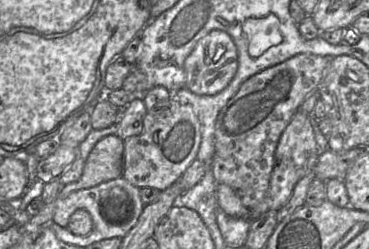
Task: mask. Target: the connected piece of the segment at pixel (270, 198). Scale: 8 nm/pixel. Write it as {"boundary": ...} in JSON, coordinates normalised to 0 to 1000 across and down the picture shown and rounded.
{"boundary":[[[808,442],[770,518],[756,558],[718,791],[678,843],[680,876],[696,876],[732,843],[756,843],[786,795],[805,731],[832,695],[851,687],[867,606],[848,534],[843,458]]]}

